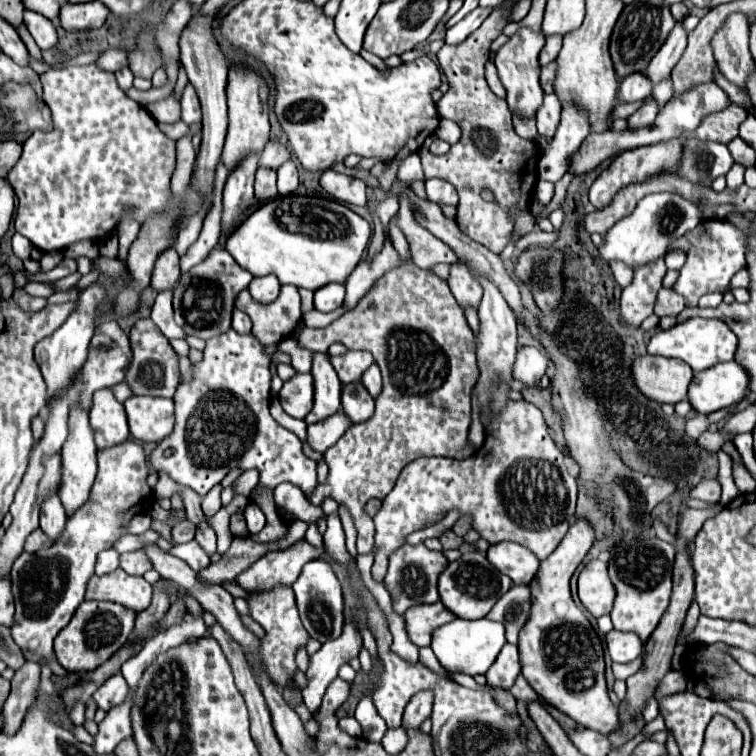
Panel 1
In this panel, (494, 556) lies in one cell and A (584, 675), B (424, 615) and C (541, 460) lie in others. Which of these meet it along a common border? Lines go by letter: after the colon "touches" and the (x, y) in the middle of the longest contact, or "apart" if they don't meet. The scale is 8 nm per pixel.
A: touches (536, 573)
B: apart
C: touches (520, 544)

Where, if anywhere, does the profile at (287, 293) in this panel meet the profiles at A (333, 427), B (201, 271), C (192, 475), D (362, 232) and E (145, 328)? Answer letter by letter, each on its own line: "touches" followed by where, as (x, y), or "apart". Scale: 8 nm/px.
A: apart
B: touches (236, 296)
C: touches (257, 339)
D: touches (291, 284)
E: apart

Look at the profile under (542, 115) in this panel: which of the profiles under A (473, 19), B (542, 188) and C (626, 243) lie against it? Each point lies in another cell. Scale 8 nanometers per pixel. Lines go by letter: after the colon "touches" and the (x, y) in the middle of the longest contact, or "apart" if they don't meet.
A: apart
B: apart
C: apart

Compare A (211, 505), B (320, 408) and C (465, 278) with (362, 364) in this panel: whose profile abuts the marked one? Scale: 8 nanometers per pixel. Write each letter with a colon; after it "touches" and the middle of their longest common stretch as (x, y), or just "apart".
A: apart
B: touches (335, 371)
C: apart

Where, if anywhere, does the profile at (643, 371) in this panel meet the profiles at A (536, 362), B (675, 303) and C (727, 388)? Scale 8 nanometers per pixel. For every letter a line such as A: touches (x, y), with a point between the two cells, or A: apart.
A: apart
B: apart
C: touches (689, 385)

